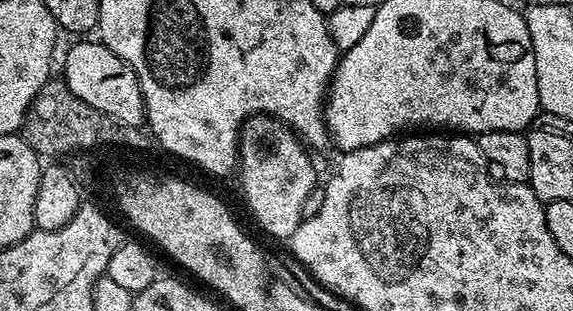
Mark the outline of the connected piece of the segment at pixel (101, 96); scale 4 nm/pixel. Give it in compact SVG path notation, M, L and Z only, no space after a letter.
M102 41L95 43L75 43L67 51L67 60L63 63L61 78L67 88L85 105L105 113L111 119L123 123L126 127L142 128L145 123L145 108L141 85L135 76L135 70L117 53L113 53Z

